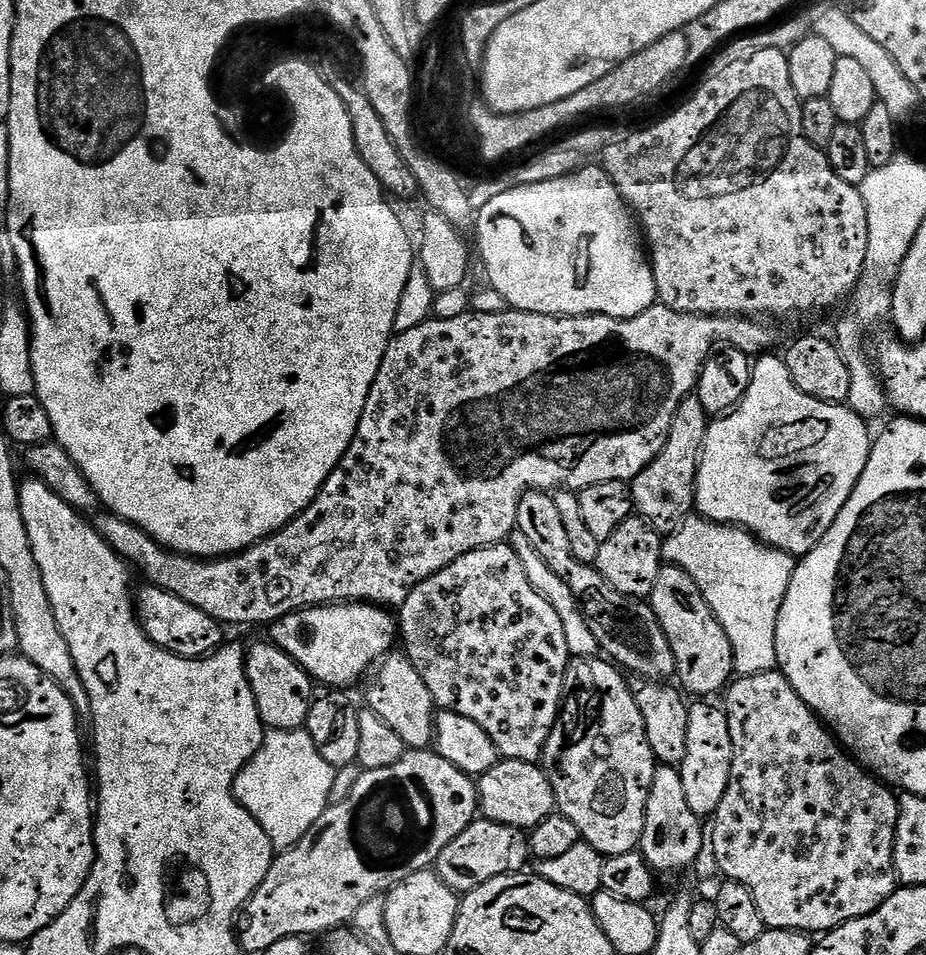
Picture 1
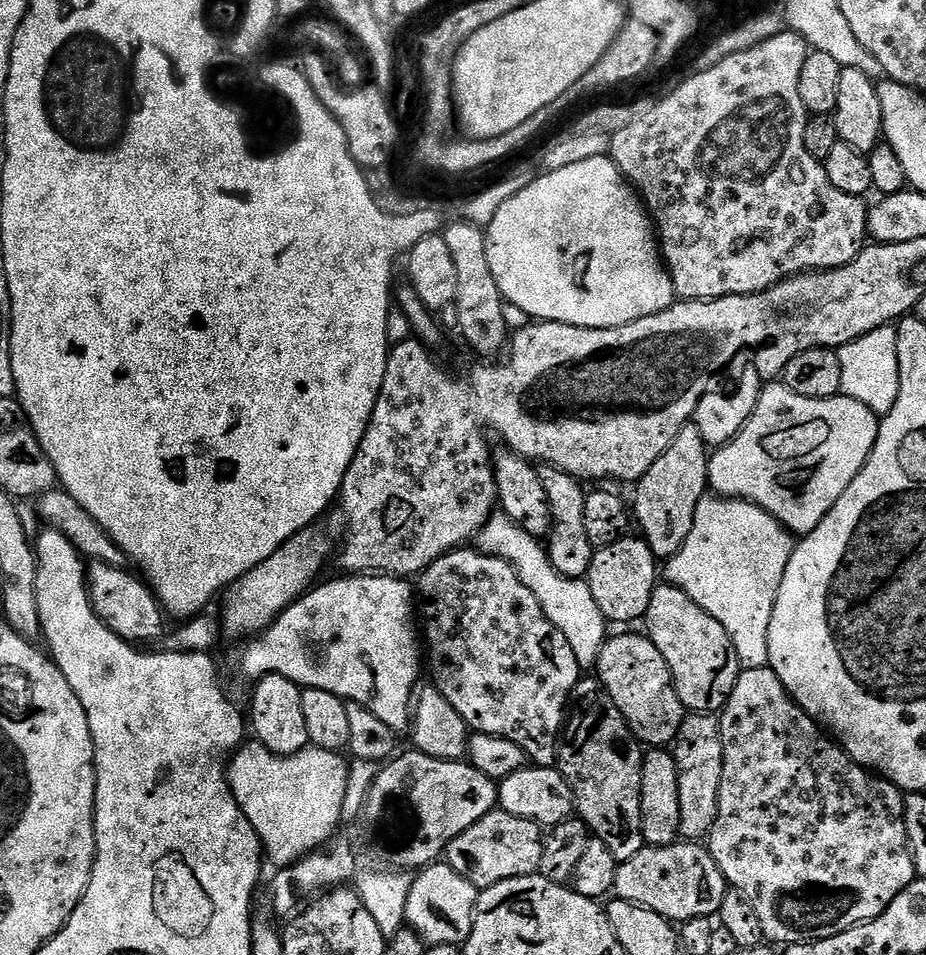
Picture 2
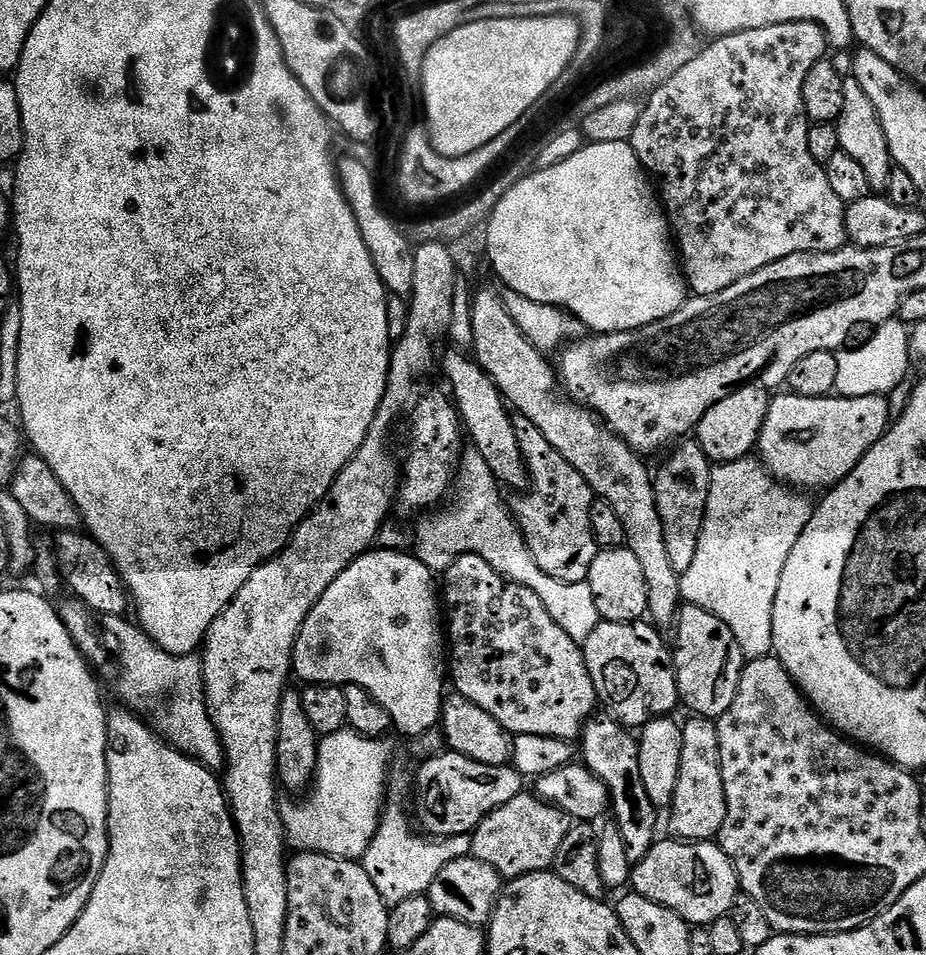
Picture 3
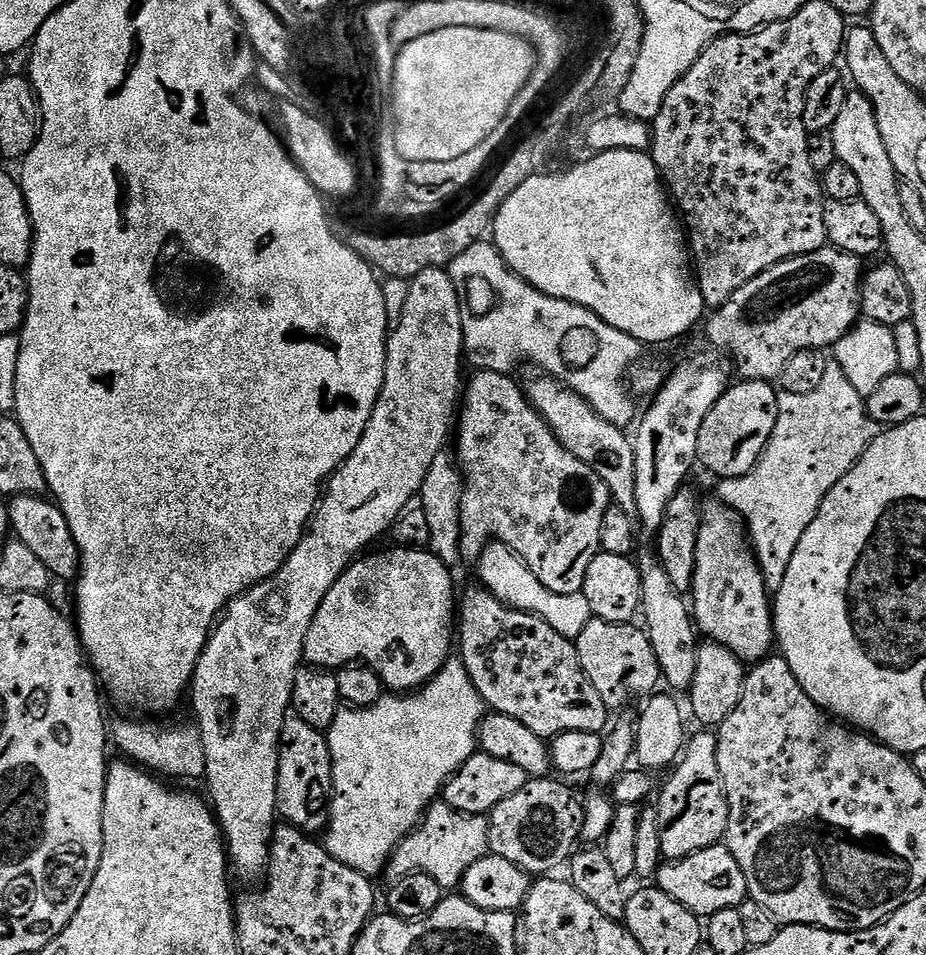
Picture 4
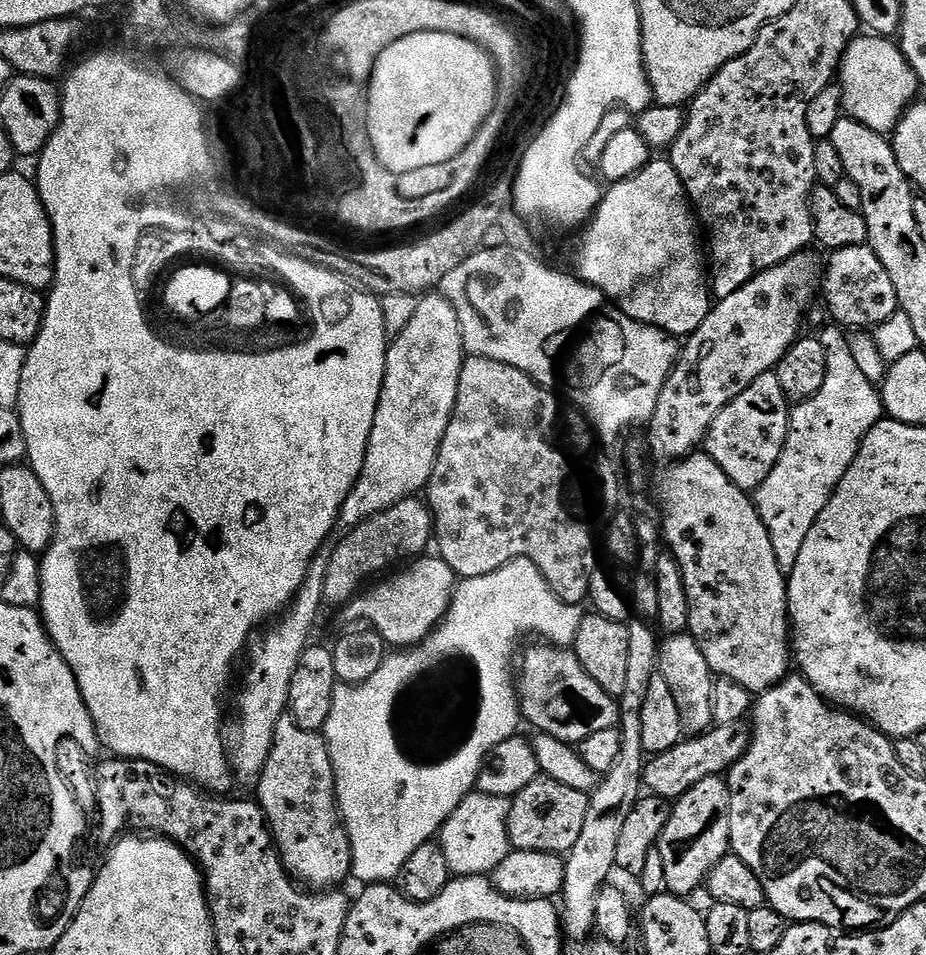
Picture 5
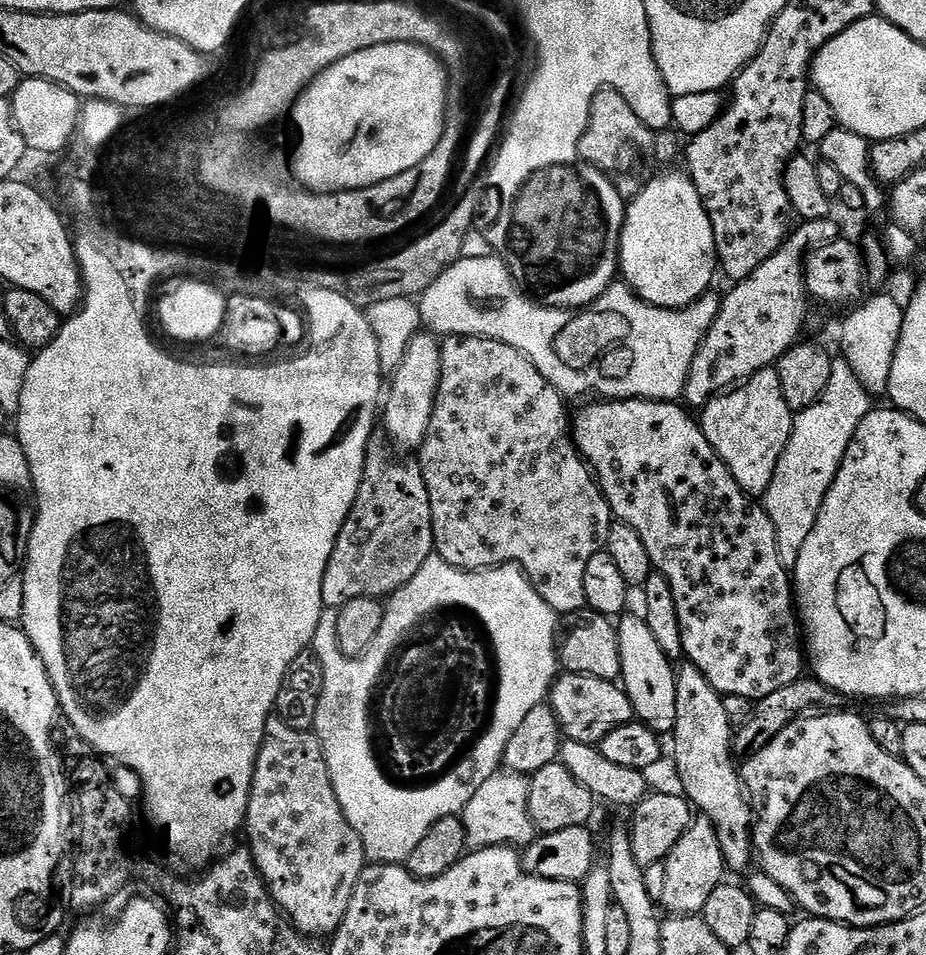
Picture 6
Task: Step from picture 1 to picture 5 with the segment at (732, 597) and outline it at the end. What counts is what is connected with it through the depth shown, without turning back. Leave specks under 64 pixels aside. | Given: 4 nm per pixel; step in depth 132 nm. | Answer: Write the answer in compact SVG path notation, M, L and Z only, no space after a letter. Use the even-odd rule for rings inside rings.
M835 322L829 325L829 328L818 332L818 338L826 349L826 382L822 382L822 390L818 390L814 398L801 400L791 409L788 437L782 446L782 454L774 470L766 474L766 482L754 489L756 509L770 534L770 542L774 542L774 558L778 558L778 566L786 574L794 570L794 562L798 562L798 553L806 542L806 534L814 530L818 514L826 510L826 502L830 502L846 470L850 470L850 462L854 462L866 434L870 434L872 427L886 416L881 389L877 385L875 388L871 378L864 373L864 368L848 341L849 333Z

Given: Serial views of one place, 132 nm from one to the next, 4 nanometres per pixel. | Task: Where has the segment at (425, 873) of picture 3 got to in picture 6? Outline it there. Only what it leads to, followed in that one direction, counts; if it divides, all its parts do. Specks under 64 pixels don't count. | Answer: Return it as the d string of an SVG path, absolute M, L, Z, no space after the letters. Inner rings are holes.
M497 770L493 772L486 782L482 782L481 788L476 791L474 798L464 807L462 819L466 832L465 845L469 849L493 848L499 844L505 846L527 846L536 839L538 833L536 827L532 825L532 819L528 813L528 781L529 777L522 772L509 772L507 770Z

